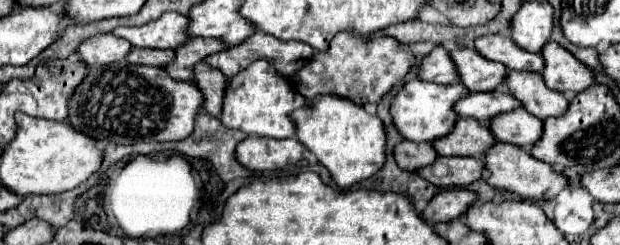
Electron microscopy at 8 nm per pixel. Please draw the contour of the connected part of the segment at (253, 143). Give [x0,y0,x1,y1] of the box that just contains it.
[237,136,305,170]

